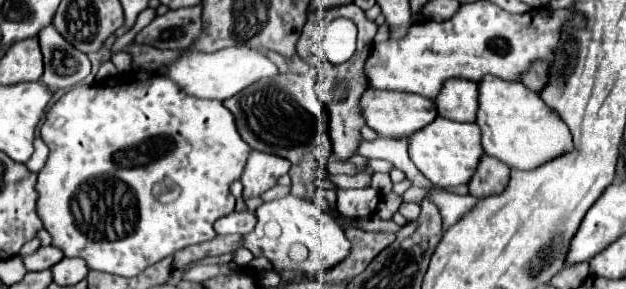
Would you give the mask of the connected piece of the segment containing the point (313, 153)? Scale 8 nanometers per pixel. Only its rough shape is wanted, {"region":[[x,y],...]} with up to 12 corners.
{"region":[[302,78],[258,80],[224,106],[252,150],[290,160],[314,200],[332,152]]}

